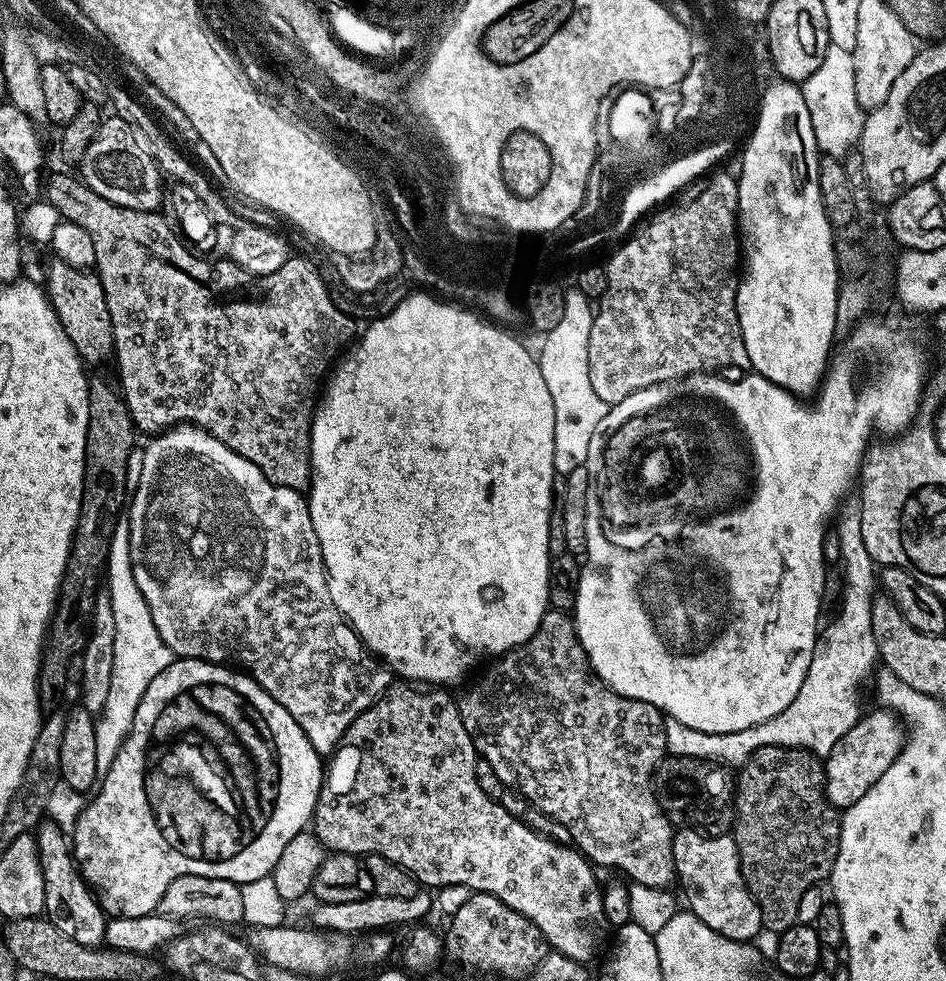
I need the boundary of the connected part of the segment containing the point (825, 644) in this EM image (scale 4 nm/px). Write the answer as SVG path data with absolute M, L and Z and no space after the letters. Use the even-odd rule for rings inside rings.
M850 494L845 497L837 511L836 523L834 535L838 538L839 561L841 566L844 566L846 580L846 586L840 592L840 617L830 621L828 625L825 623L819 629L816 637L816 649L810 658L806 678L802 678L802 687L798 689L798 694L794 694L794 702L790 702L790 706L786 706L786 710L782 710L782 714L774 714L774 718L770 718L750 730L738 730L730 734L697 733L695 736L685 736L686 738L669 737L668 749L671 755L703 759L715 762L720 766L733 766L732 764L743 766L762 746L782 746L783 748L805 748L807 752L823 758L830 754L830 750L834 750L834 742L838 742L838 738L842 738L842 734L846 734L846 730L850 730L850 726L859 722L862 715L860 691L863 690L868 675L870 675L869 680L873 675L872 667L880 660L878 646L874 642L874 622L870 622L878 576L876 563L870 558L869 551L866 550L866 542L862 539L862 508L859 495Z

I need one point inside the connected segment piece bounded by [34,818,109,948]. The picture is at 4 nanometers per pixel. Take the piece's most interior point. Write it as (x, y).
(70, 906)

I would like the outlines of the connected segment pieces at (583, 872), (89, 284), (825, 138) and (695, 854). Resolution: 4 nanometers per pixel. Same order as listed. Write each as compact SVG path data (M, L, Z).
M393 682L382 695L376 697L375 702L366 711L358 714L358 718L354 718L354 722L346 729L344 737L336 745L335 752L331 753L329 760L332 761L327 761L324 785L320 788L316 810L312 813L310 821L311 831L316 834L324 848L332 852L350 852L361 858L381 856L387 860L393 860L394 863L401 864L406 871L411 872L421 885L429 884L429 886L424 885L429 889L439 890L446 886L466 886L472 892L485 892L491 896L497 896L502 902L506 902L506 906L518 910L518 914L530 918L530 922L534 922L534 926L542 930L551 951L561 952L566 958L581 962L589 962L588 960L594 959L600 943L604 940L604 931L608 928L608 916L604 913L604 896L600 893L600 884L596 881L595 874L592 873L594 868L588 857L567 843L557 842L530 830L525 824L518 822L514 814L505 810L499 800L487 797L475 778L478 753L462 722L456 700L448 697L444 693L447 691L444 690L424 690L424 693L420 693L419 690L421 691L419 687L408 682Z
M53 259L46 270L44 289L48 300L59 318L63 332L76 353L87 365L100 364L115 353L113 346L113 323L110 320L109 306L106 304L106 294L102 290L99 275L90 273L82 268L75 268L66 262Z
M829 43L822 66L800 84L806 110L810 110L810 122L814 126L814 138L821 153L843 158L857 147L866 115L858 106L858 94L854 91L854 58L850 50L841 50Z
M692 826L681 827L672 837L672 861L676 867L678 885L680 884L685 898L688 899L687 911L693 912L698 919L706 922L706 926L710 926L710 930L714 930L726 938L745 942L755 941L755 936L761 935L764 923L762 922L762 914L742 878L735 840L728 834L703 836L702 833L695 832L694 829L695 827Z

